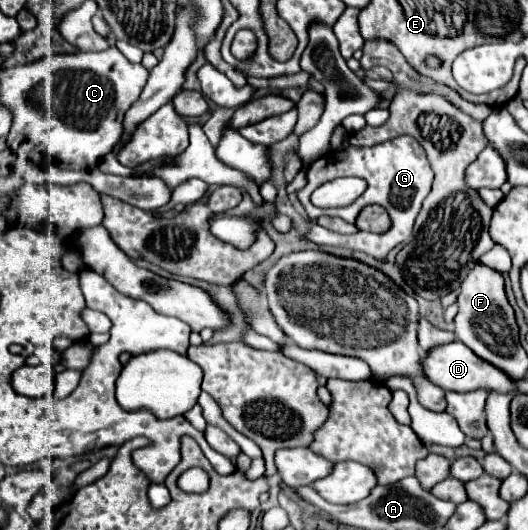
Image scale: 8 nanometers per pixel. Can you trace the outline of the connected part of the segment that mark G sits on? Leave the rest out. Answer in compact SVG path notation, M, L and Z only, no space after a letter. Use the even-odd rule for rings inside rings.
M396 137L392 141L386 141L386 143L380 143L380 145L374 145L374 147L366 147L366 149L354 149L354 147L344 147L340 151L334 151L331 149L331 153L324 155L314 161L308 169L308 183L304 189L298 191L298 199L300 203L304 205L306 213L310 219L316 219L320 215L336 215L336 217L342 217L344 221L348 223L354 223L360 209L370 205L370 203L376 203L376 205L382 205L390 219L392 219L392 225L386 233L354 233L354 235L336 235L316 223L310 223L310 229L308 233L304 235L304 239L316 243L316 245L328 245L328 247L346 247L350 251L362 251L370 257L374 257L376 261L384 263L388 253L398 245L402 243L414 229L414 221L418 217L418 211L420 211L420 205L422 201L426 199L426 195L430 193L430 187L432 187L432 179L434 179L434 173L430 169L430 163L426 159L426 153L424 149L418 145L418 141L414 141L412 137ZM355 176L364 177L368 181L368 189L364 191L364 195L360 195L352 205L348 207L338 208L320 208L312 205L310 201L310 195L314 189L320 187L323 183L330 181L330 179L336 179L336 177Z

